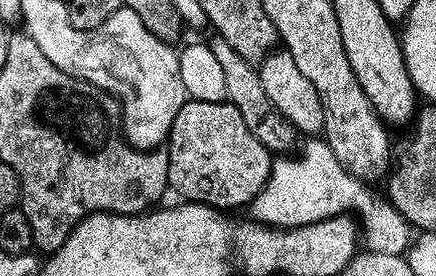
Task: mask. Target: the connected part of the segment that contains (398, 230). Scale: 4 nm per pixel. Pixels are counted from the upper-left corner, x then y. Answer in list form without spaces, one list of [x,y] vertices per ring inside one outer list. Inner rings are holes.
[[[313,137],[308,140],[309,144],[306,145],[305,148],[302,146],[300,148],[302,159],[289,159],[293,157],[281,157],[274,162],[273,165],[273,172],[271,173],[271,177],[267,181],[267,185],[263,189],[263,193],[259,193],[259,197],[251,204],[251,212],[253,211],[252,218],[256,220],[256,222],[266,226],[272,227],[274,229],[292,229],[294,227],[306,227],[307,225],[311,225],[312,223],[322,223],[323,221],[327,221],[328,219],[337,219],[340,215],[349,215],[350,213],[356,213],[359,216],[360,222],[363,224],[363,231],[365,231],[369,235],[390,235],[389,243],[391,246],[390,248],[396,249],[398,252],[405,253],[405,250],[408,249],[409,246],[413,243],[413,235],[415,236],[415,229],[413,226],[408,223],[406,219],[404,219],[398,211],[395,210],[392,203],[389,202],[388,198],[381,197],[379,199],[377,196],[372,195],[371,192],[368,191],[370,189],[364,182],[357,179],[350,173],[348,173],[347,169],[343,167],[339,163],[337,157],[335,157],[335,153],[329,147],[329,144],[326,143],[326,140],[321,137]]]

